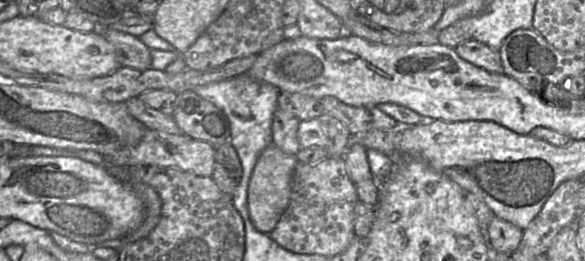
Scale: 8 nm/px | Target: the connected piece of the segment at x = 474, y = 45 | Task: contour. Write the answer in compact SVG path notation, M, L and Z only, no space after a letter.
M467 40L454 48L463 60L494 74L503 74L503 67L499 52L487 45L476 41Z

